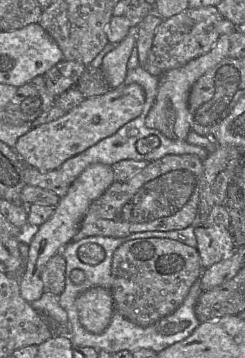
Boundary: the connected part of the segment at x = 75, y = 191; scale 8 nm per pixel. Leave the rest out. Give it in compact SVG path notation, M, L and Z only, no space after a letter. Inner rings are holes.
M101 163L90 165L71 184L68 193L54 208L50 219L30 233L27 260L20 278L20 294L28 303L38 300L45 292L41 272L46 263L72 241L90 205L100 198L114 182L111 166Z

